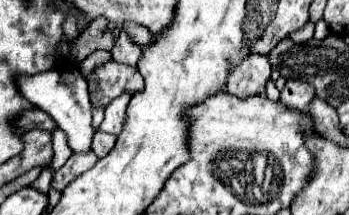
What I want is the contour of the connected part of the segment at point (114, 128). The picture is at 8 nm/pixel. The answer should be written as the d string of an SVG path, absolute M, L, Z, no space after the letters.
M124 91L124 95L116 97L116 99L106 107L106 115L104 115L104 121L102 121L102 125L100 125L102 131L114 133L114 135L118 135L118 133L122 131L124 111L126 111L126 105L128 105L130 97L132 97L132 95L128 95L128 93Z

